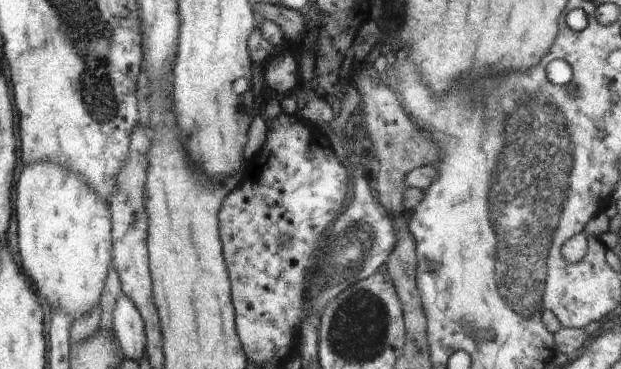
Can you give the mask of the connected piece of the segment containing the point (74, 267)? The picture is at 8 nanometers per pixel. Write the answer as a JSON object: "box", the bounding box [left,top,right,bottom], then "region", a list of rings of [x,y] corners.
{"box":[16,162,113,318],"region":[[[34,162],[24,166],[16,187],[16,226],[18,226],[18,254],[24,272],[38,286],[50,310],[60,310],[72,318],[82,318],[84,312],[94,308],[102,296],[102,288],[108,276],[108,266],[113,262],[113,236],[108,199],[100,196],[88,180],[78,172],[70,172],[64,166],[52,162]]]}

